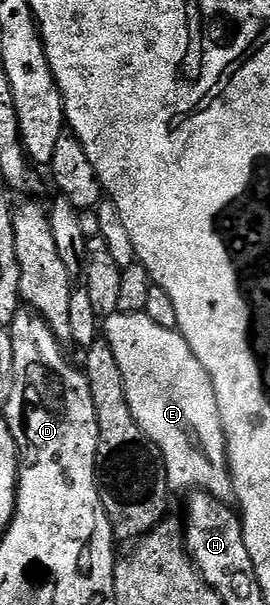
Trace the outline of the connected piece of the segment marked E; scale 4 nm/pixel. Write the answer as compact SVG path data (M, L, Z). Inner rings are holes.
M116 313L103 321L103 340L115 351L119 371L123 371L123 383L127 387L127 403L131 403L131 415L143 427L143 431L157 444L165 456L170 490L200 491L228 502L234 496L233 475L229 472L229 450L225 448L225 428L219 415L219 403L215 399L215 387L199 359L191 351L177 329L159 327L143 313Z

